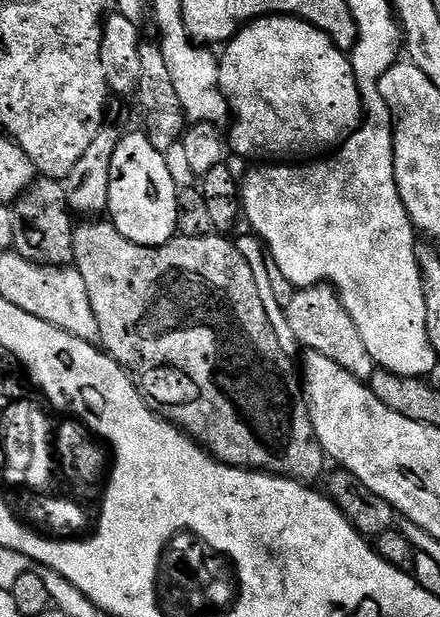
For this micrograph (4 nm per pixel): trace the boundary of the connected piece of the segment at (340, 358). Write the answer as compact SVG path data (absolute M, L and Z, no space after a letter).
M331 284L311 285L309 289L296 289L294 299L286 306L290 328L294 331L299 344L305 350L326 355L326 359L334 359L338 367L350 371L361 379L371 378L374 366L366 351L366 343L362 343L362 335L358 335L358 327L354 327L354 319L340 302L340 295Z

